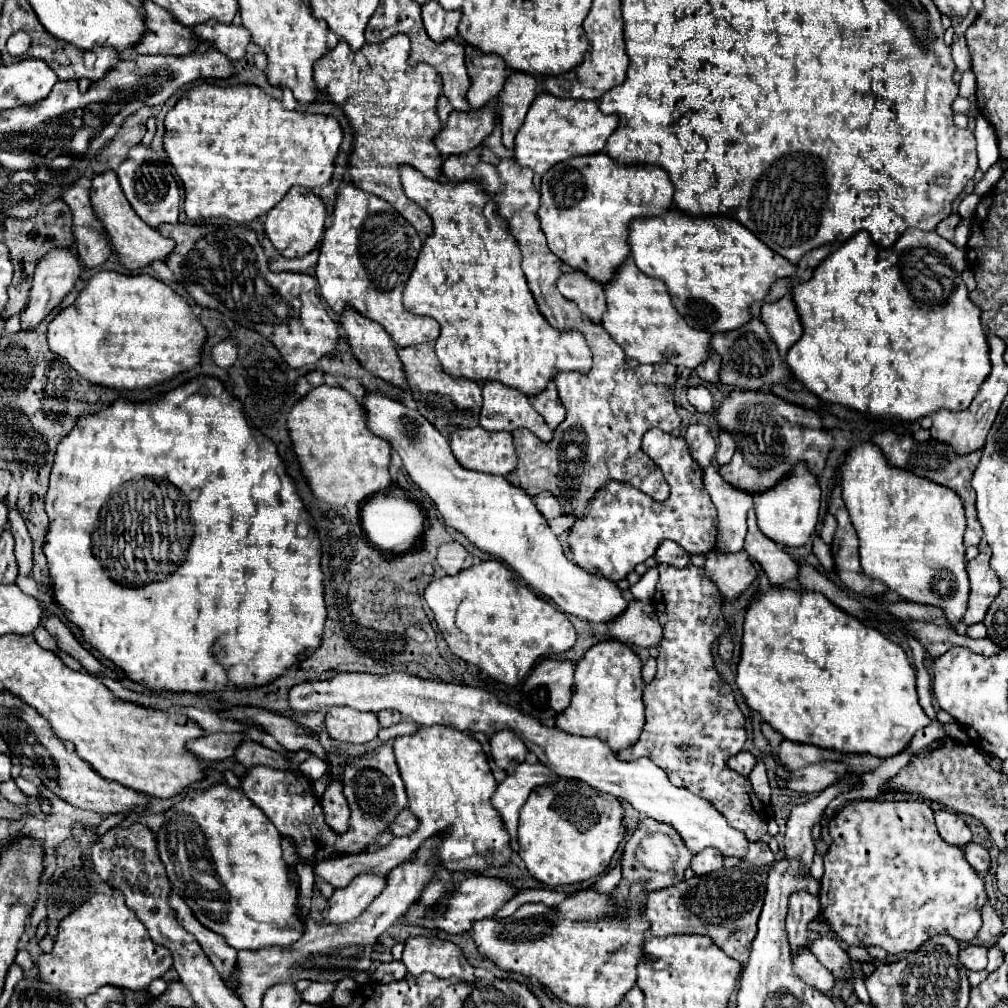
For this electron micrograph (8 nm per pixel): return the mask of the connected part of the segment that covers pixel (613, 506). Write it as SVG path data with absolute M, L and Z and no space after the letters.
M649 429L643 437L643 449L663 471L671 487L667 503L655 503L649 495L643 495L627 483L609 481L591 501L589 515L569 531L573 563L595 577L605 577L615 583L625 579L639 563L653 557L665 539L675 541L689 553L709 553L715 549L717 509L703 487L703 471L693 461L685 439Z

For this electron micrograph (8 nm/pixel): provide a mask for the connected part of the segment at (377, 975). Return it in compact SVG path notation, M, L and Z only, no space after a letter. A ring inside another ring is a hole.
M393 961L393 963L379 963L371 977L373 977L373 981L389 983L389 981L403 979L405 973L407 973L407 969L403 967L403 963L401 963L401 961Z

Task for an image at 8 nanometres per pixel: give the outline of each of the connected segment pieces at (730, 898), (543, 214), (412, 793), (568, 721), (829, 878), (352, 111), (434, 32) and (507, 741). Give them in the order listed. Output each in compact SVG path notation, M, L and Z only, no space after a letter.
M723 867L715 873L685 879L667 889L649 893L641 915L651 923L653 937L685 933L707 935L721 951L725 951L725 955L743 963L747 961L751 939L755 939L755 927L763 909L763 899L763 877L755 877L751 871L739 867L733 867L731 871Z
M605 153L559 163L541 181L539 219L551 253L601 285L611 283L631 255L627 243L631 221L661 217L671 207L673 183L661 167L617 165Z
M421 727L413 737L397 737L393 741L401 779L405 781L409 811L417 817L419 827L411 835L395 837L389 845L355 855L339 855L323 859L315 865L315 873L333 887L343 887L363 871L389 873L401 863L409 863L425 839L441 835L443 841L433 849L437 865L447 871L483 873L491 867L505 867L511 859L511 837L505 831L499 811L491 805L497 781L481 745L469 735L453 727Z
M619 641L593 645L575 667L571 705L557 715L557 729L581 737L597 737L613 751L631 747L645 725L645 707L641 699L643 685L641 659L627 645Z
M859 801L849 803L843 807L831 821L829 821L829 833L833 837L833 843L829 851L823 855L825 859L825 875L823 875L823 887L819 889L819 903L821 903L821 919L829 925L829 929L849 947L881 947L891 955L897 953L909 953L917 951L921 943L937 937L937 935L951 935L959 943L969 943L977 937L977 931L981 927L981 907L987 899L983 879L971 871L971 865L967 863L963 851L959 847L951 847L949 843L943 843L939 839L939 833L933 823L933 811L925 801Z
M395 35L387 39L387 43L379 45L363 45L357 53L349 49L345 41L339 41L335 49L327 51L315 65L315 83L319 83L319 89L337 105L341 105L355 129L355 151L349 157L349 175L351 183L363 191L375 193L377 197L389 201L417 231L431 235L433 223L431 221L413 221L413 203L409 203L409 197L405 195L399 179L399 167L409 165L417 171L421 171L425 177L431 177L439 181L441 177L441 165L443 157L439 149L435 147L433 139L441 131L441 121L437 117L437 99L441 95L441 77L439 73L423 63L411 69L407 63L409 57L409 39L407 35Z
M437 1L425 3L421 7L421 15L423 15L423 25L427 35L431 35L431 39L435 43L441 43L445 39L455 39L457 33L457 25L459 25L459 11L445 11L443 7L439 7Z
M499 731L491 737L491 757L495 761L495 765L503 771L511 771L513 767L517 767L519 763L525 761L527 755L527 747L525 743L511 731Z

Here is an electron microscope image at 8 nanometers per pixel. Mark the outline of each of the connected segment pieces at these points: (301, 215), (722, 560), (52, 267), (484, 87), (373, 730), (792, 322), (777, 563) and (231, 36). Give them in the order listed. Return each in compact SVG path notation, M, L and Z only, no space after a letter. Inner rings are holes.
M291 187L291 191L283 197L283 201L279 201L265 217L265 235L269 237L269 241L273 243L273 247L283 255L283 257L303 257L309 251L315 249L317 241L321 239L323 231L325 231L325 205L323 201L313 195L313 193L305 193L301 187Z
M745 551L723 555L709 553L705 563L705 575L717 585L723 599L727 601L737 601L739 595L745 593L757 577Z
M53 249L51 253L47 253L35 269L29 303L21 311L21 329L33 331L45 317L49 317L49 313L55 311L63 303L67 293L75 287L75 281L79 279L79 273L81 273L81 263L79 263L77 255L71 253L71 249Z
M465 45L465 63L471 77L467 101L471 109L481 109L501 93L507 81L507 67L499 55L483 55L471 45Z
M351 709L327 711L327 733L341 743L369 743L379 733L379 721L375 713L361 713Z
M785 295L775 303L765 303L761 309L761 319L767 331L771 331L781 357L785 357L789 347L803 335L803 325L793 297Z
M749 509L747 513L747 537L745 537L745 551L755 557L759 561L759 565L763 567L767 579L771 585L781 587L781 585L789 585L795 577L795 561L783 553L783 549L767 539L755 521L755 511Z
M209 19L207 23L201 23L201 25L193 27L193 31L201 41L209 41L211 47L223 51L223 55L227 55L233 61L243 59L245 47L251 41L251 35L245 27L241 27L241 25L223 25L215 19Z

